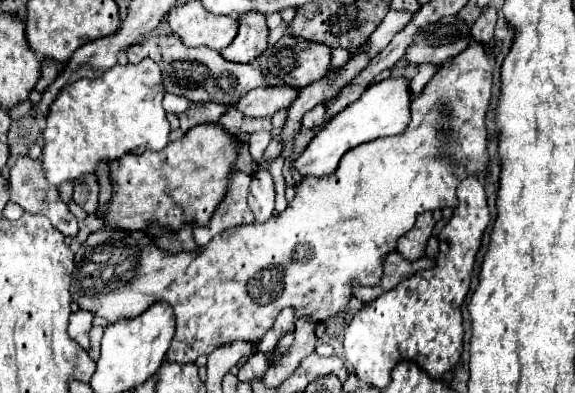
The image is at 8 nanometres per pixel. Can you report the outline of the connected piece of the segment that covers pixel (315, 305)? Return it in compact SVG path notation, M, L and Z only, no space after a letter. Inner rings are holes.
M472 41L466 51L462 51L460 55L456 55L454 59L446 61L436 75L432 77L432 81L424 87L424 91L410 103L410 125L402 131L402 135L398 137L384 137L382 141L368 141L366 145L358 145L358 149L350 149L350 153L346 153L346 157L342 157L338 169L330 175L330 177L306 177L298 187L296 187L296 197L288 203L288 207L278 215L272 217L266 223L250 223L250 225L242 225L242 227L234 227L228 229L226 233L220 233L218 237L214 237L206 247L200 247L196 251L180 251L180 253L168 253L160 247L156 247L154 239L144 233L144 231L126 231L126 229L110 229L110 225L102 225L98 231L94 231L86 243L80 245L78 253L76 253L76 267L72 273L72 285L70 285L70 293L72 299L78 303L80 309L90 311L94 315L100 315L104 319L108 319L108 323L114 323L122 317L130 317L130 315L138 315L138 311L146 311L148 307L152 307L158 301L166 301L176 315L176 337L172 341L172 347L168 349L166 359L170 363L194 363L198 355L210 355L216 347L232 343L232 341L250 341L250 343L258 343L262 339L262 335L274 325L278 313L284 307L292 307L296 309L298 317L314 317L314 319L328 319L334 317L336 313L340 313L342 309L346 309L350 297L352 297L352 289L354 285L378 285L378 281L384 275L384 259L396 251L398 239L412 229L414 225L414 217L422 211L434 211L434 209L444 209L444 207L456 207L458 199L456 199L456 185L466 179L466 177L474 177L474 175L484 175L488 165L490 165L490 153L488 153L488 131L486 131L486 115L490 109L490 101L492 101L492 85L494 85L494 55L488 55L486 49ZM106 267L124 267L126 273L130 275L128 283L124 283L120 287L120 279L104 279L104 271Z

